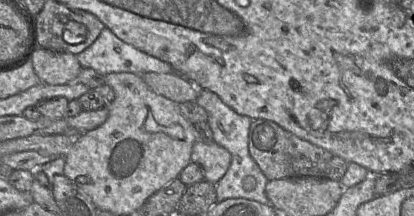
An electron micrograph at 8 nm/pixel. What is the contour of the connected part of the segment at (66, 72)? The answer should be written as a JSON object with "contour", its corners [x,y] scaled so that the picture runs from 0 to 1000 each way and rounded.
{"contour":[[[97,218],[80,245],[75,287],[97,384],[118,394],[167,384],[188,356],[198,315],[184,255]]]}

